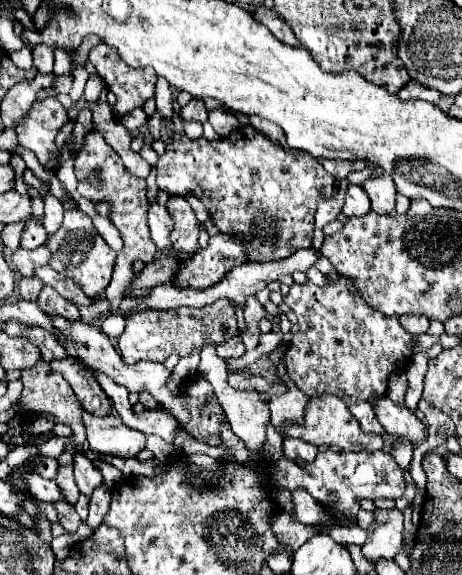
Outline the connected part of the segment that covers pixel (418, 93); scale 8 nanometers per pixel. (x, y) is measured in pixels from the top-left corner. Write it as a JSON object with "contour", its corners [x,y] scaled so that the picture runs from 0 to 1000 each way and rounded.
{"contour":[[[885,141],[864,162],[859,162],[868,172],[920,172],[920,176],[929,176],[929,179],[937,179],[937,183],[950,183],[950,176],[955,176],[955,162],[950,158],[937,158],[937,155],[924,155],[924,151],[916,151],[907,141]]]}

